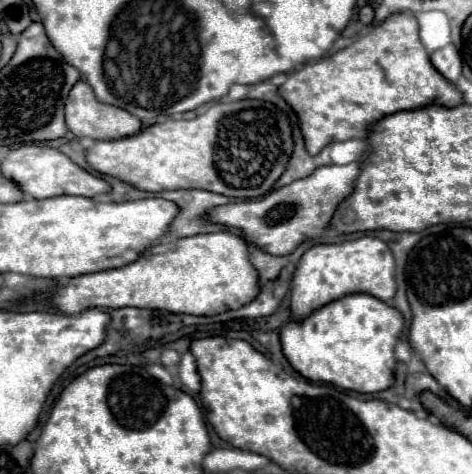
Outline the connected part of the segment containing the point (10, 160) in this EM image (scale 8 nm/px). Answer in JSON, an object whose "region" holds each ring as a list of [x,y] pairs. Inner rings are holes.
{"region":[[[21,145],[19,149],[13,149],[1,165],[1,171],[7,179],[15,181],[29,197],[45,199],[45,197],[59,197],[59,195],[83,195],[83,197],[95,197],[101,193],[107,193],[111,185],[95,177],[93,173],[81,169],[77,163],[73,163],[65,153],[59,149],[47,147],[47,145]]]}

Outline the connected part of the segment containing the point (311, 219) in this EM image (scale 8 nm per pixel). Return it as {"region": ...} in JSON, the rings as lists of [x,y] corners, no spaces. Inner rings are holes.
{"region":[[[361,163],[317,167],[309,177],[293,181],[291,185],[285,185],[281,189],[273,189],[261,199],[215,207],[209,213],[209,221],[241,229],[251,243],[271,255],[289,255],[303,241],[315,239],[323,231],[327,231],[339,203],[353,193],[359,171]]]}

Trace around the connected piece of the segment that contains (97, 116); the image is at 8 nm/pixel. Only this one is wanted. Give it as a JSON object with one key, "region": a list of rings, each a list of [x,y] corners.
{"region":[[[79,81],[71,89],[67,101],[65,101],[65,119],[67,127],[73,131],[77,137],[93,137],[93,139],[123,139],[129,135],[135,135],[141,129],[141,121],[133,117],[131,113],[125,113],[125,109],[117,109],[113,105],[99,103],[93,95],[93,89],[85,83]]]}

